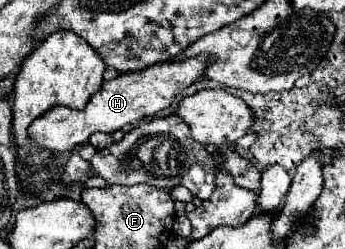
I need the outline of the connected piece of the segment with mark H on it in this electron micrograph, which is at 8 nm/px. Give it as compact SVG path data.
M195 56L183 62L163 62L163 64L155 64L147 70L141 72L127 72L127 74L119 74L117 78L103 82L101 90L97 90L87 106L83 110L73 110L69 106L53 106L49 108L45 114L41 114L39 118L33 120L33 124L29 126L29 140L51 152L51 154L65 154L75 150L79 144L85 144L89 140L91 134L95 132L105 132L111 134L127 124L133 124L137 120L141 120L143 116L153 116L159 110L167 108L177 94L181 94L187 86L191 86L197 78L203 76L203 70L207 68L207 64L211 62L211 58L207 56Z

